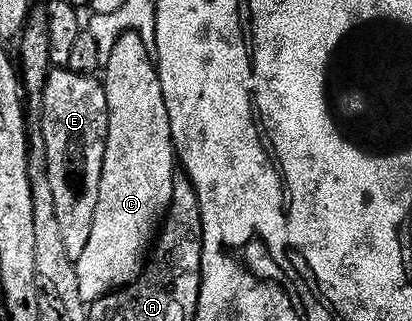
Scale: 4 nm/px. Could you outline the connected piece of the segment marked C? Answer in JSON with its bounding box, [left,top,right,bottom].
[97,32,177,294]

